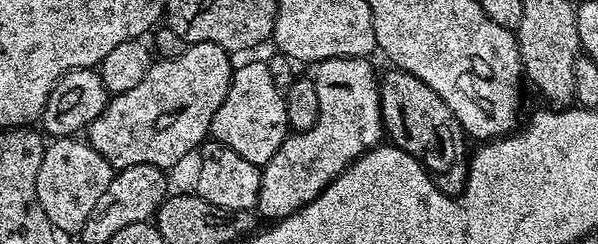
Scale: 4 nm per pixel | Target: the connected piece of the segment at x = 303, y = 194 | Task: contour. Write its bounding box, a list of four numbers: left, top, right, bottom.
[256,58,382,218]

